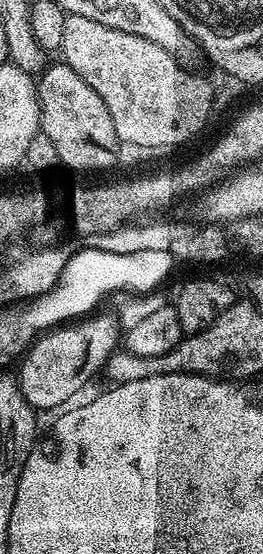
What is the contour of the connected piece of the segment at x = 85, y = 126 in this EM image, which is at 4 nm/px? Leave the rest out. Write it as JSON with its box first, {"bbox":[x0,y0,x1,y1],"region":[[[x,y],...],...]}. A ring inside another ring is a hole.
{"bbox":[35,63,122,169],"region":[[[63,63],[51,65],[35,82],[36,98],[40,104],[41,130],[58,150],[60,165],[68,169],[110,168],[116,161],[116,152],[122,149],[122,142],[116,138],[114,119],[110,119],[106,103],[102,103],[98,91],[94,91],[78,71]]]}

